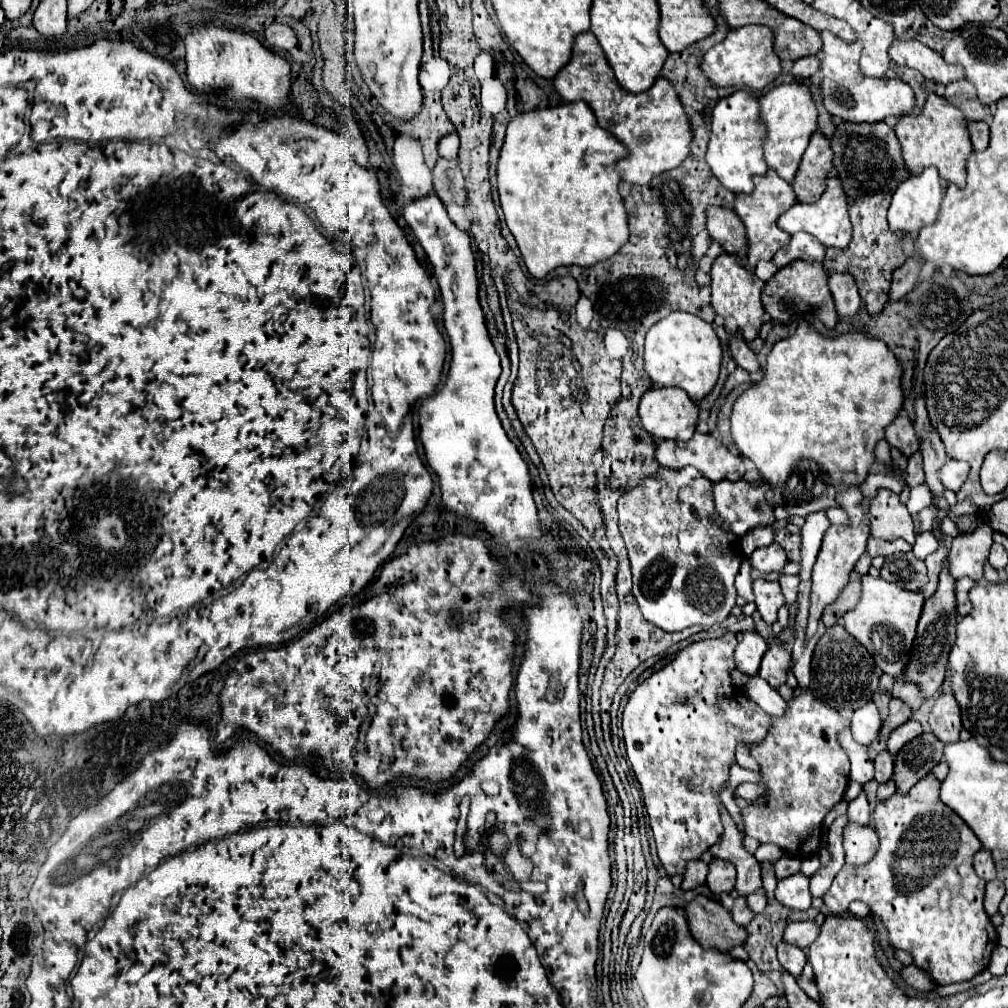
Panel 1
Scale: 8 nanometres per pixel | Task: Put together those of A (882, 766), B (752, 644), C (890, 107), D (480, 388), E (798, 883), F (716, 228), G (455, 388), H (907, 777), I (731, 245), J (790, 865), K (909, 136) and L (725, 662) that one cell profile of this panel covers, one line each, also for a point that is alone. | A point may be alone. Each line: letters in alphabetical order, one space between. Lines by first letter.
A
B
C
D G
E
F I
H
J
K
L

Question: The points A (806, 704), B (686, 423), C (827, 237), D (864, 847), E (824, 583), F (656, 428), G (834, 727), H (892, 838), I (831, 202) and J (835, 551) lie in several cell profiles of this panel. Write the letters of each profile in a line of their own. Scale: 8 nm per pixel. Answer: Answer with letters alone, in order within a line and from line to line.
A G
B F
C I
D
E J
H

